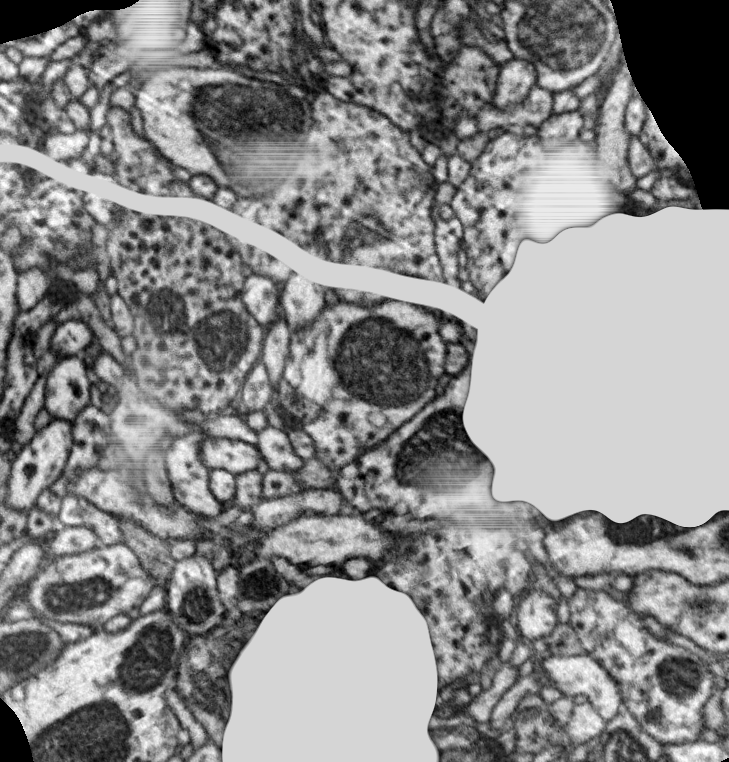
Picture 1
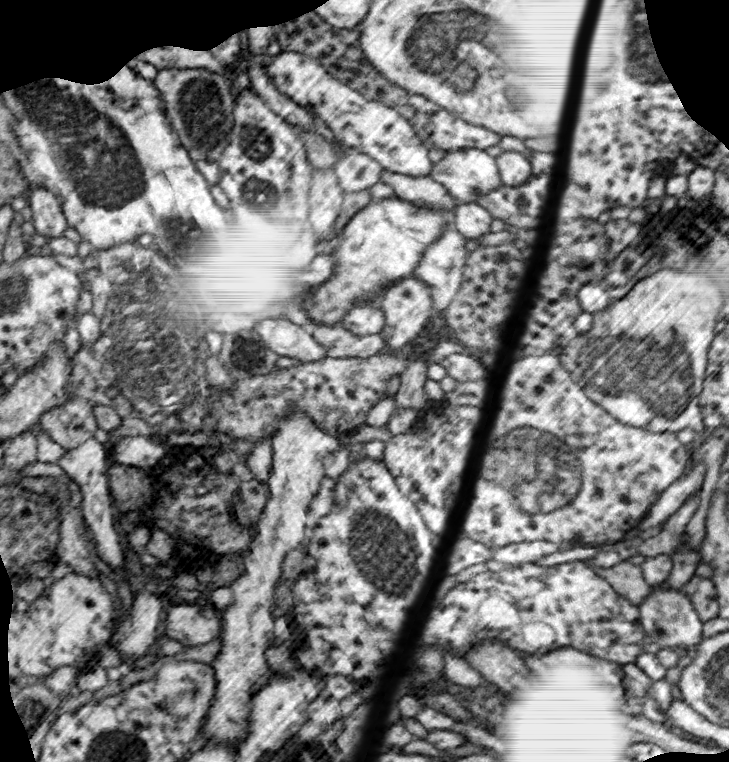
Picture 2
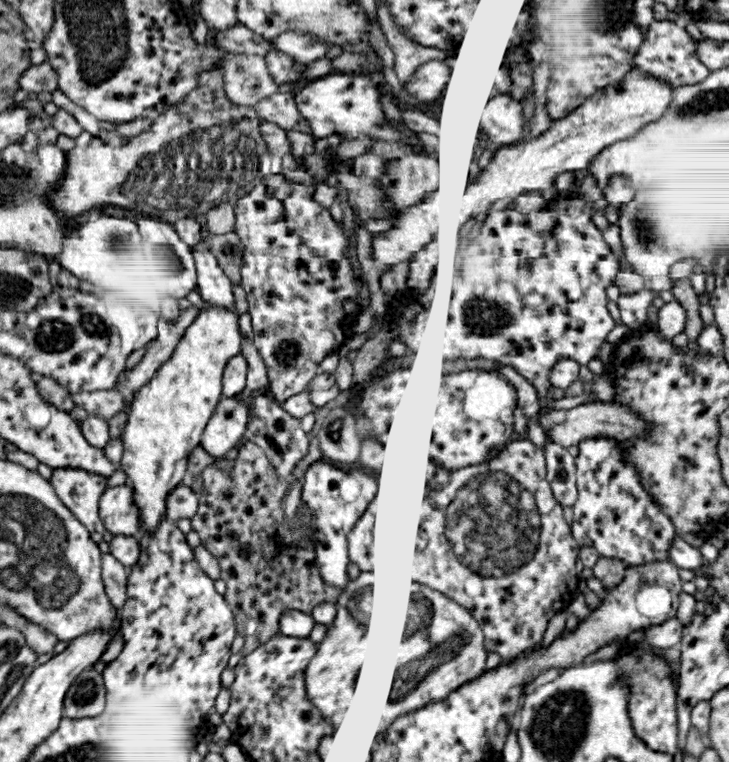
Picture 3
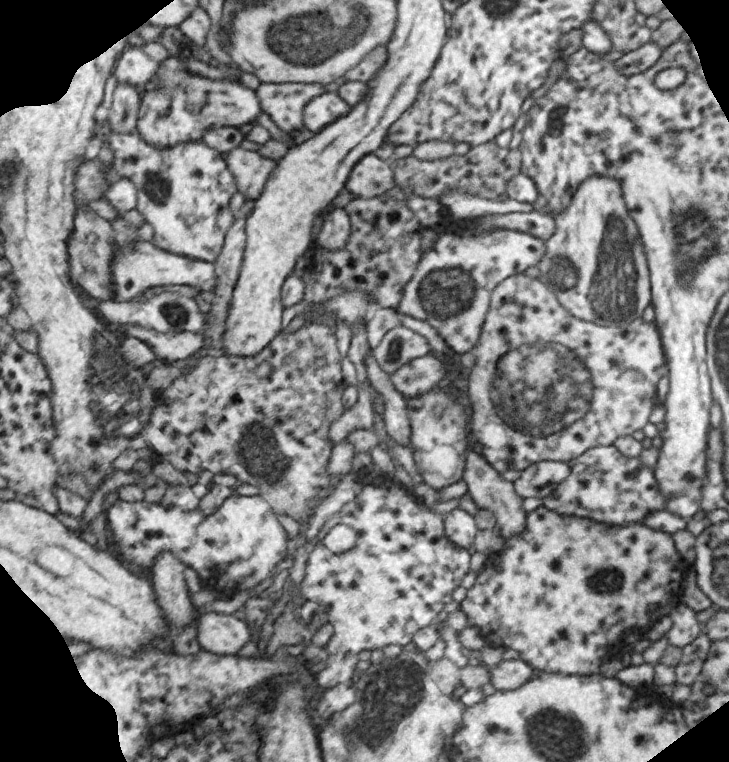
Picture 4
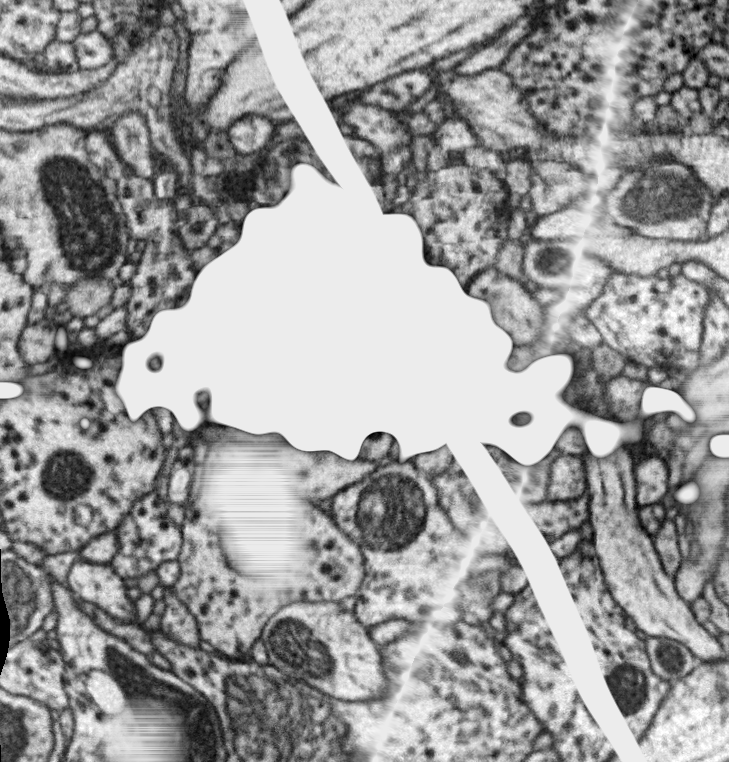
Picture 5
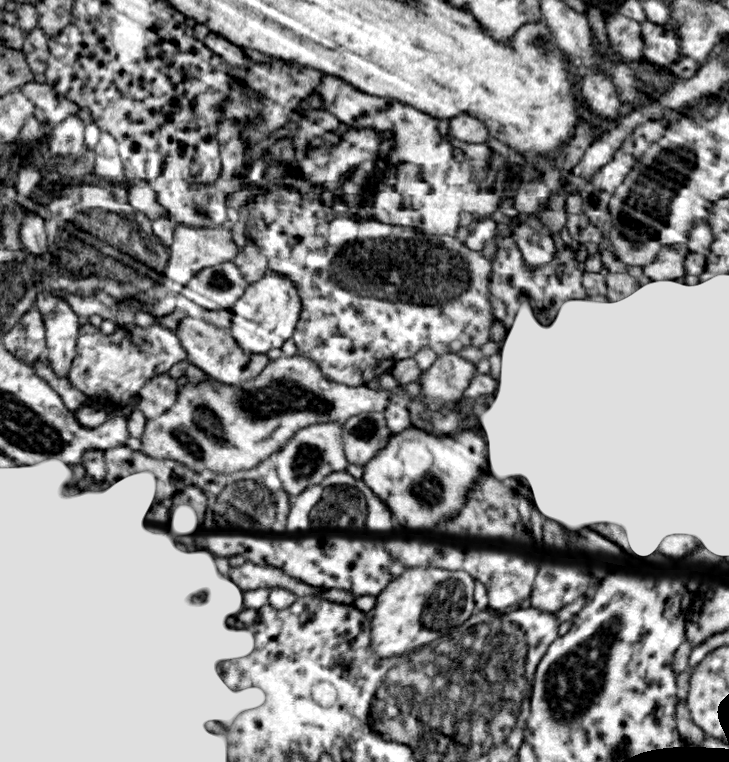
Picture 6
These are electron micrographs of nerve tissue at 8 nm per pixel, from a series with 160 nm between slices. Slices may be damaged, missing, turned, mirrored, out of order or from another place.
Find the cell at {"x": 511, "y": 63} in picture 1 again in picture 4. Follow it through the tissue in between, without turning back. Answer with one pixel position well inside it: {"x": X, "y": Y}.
{"x": 686, "y": 158}

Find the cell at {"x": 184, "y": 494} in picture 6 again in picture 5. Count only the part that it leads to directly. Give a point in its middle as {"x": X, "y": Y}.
{"x": 567, "y": 477}

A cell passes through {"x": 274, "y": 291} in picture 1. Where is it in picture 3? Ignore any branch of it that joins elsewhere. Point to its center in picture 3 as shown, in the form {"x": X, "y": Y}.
{"x": 336, "y": 498}

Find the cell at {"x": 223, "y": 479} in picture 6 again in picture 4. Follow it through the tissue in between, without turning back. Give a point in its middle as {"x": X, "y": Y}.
{"x": 384, "y": 250}

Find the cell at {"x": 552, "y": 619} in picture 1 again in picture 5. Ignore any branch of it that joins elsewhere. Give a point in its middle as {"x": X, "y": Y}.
{"x": 252, "y": 133}

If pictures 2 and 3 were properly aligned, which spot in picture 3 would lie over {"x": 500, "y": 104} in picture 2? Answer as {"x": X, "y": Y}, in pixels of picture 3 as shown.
{"x": 75, "y": 566}

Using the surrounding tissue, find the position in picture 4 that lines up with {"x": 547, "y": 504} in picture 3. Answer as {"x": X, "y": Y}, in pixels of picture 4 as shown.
{"x": 559, "y": 443}

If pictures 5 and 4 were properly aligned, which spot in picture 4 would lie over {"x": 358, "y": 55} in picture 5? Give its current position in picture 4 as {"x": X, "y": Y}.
{"x": 120, "y": 595}

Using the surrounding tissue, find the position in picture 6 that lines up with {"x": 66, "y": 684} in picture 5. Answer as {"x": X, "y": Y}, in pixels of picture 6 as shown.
{"x": 678, "y": 636}

